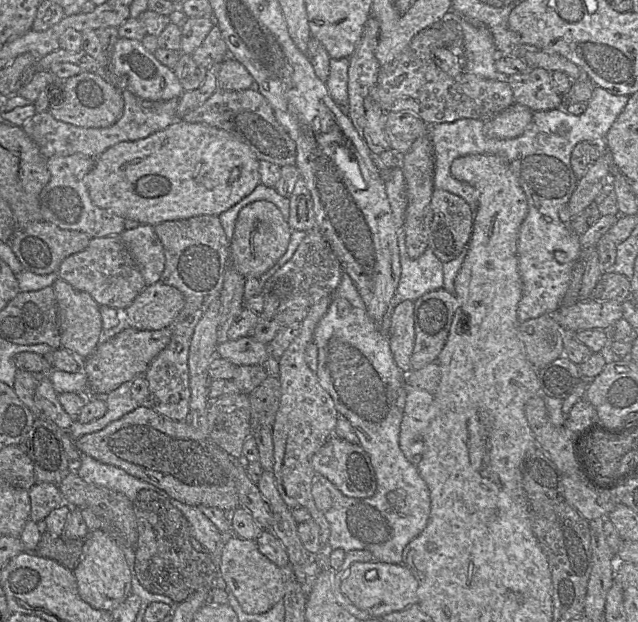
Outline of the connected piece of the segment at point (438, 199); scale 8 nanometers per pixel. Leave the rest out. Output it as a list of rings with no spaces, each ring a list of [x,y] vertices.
[[[434,189],[431,209],[429,248],[442,263],[452,261],[467,248],[470,240],[473,228],[471,208],[462,197]]]

